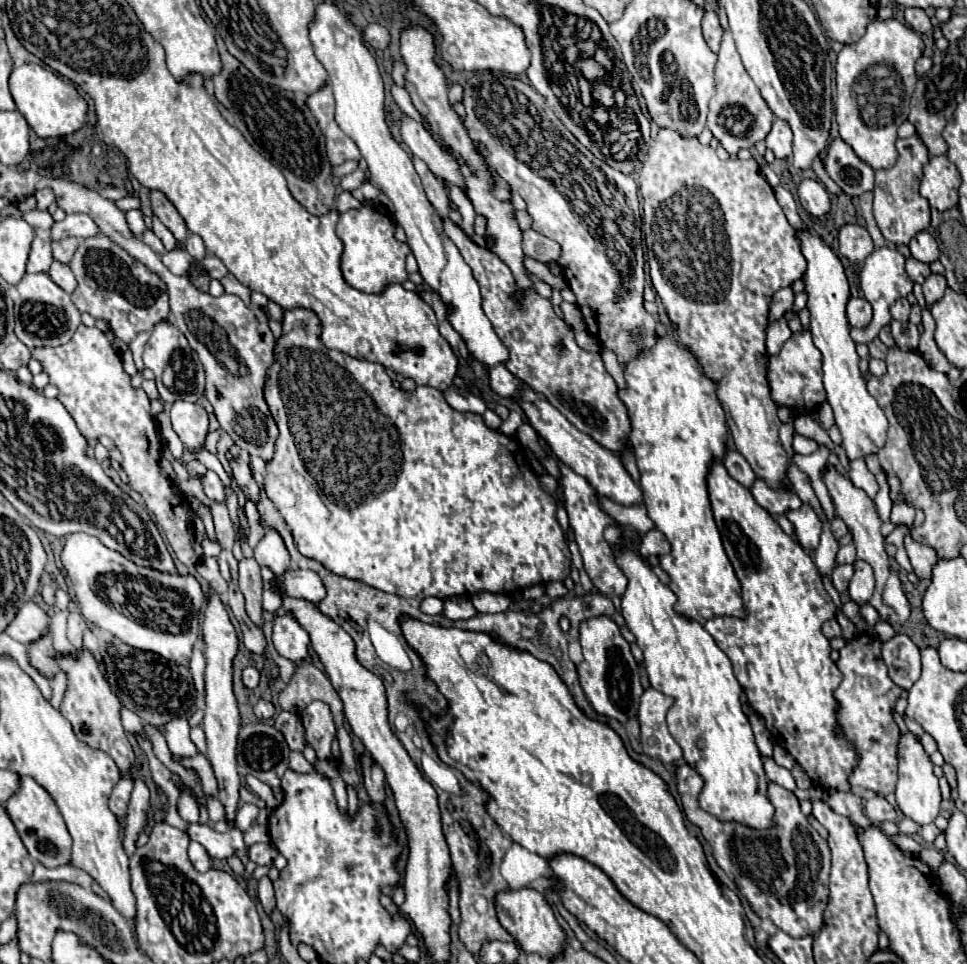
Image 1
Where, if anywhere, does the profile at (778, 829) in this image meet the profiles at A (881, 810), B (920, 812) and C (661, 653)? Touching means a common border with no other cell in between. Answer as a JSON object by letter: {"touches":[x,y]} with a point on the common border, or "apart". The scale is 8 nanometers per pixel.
{"A":"apart","B":"apart","C":{"touches":[732,820]}}

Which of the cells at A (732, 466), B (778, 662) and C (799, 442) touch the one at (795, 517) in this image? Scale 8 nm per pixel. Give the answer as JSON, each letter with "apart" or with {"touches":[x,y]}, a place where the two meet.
{"A":"apart","B":{"touches":[804,548]},"C":"apart"}

